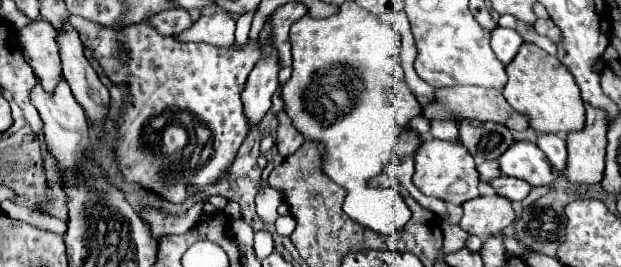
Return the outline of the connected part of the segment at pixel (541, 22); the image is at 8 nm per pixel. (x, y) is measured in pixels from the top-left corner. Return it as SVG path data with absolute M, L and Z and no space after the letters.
M537 19L535 21L535 27L539 29L541 35L547 35L547 37L553 37L555 43L559 43L559 29L551 23L551 19Z

